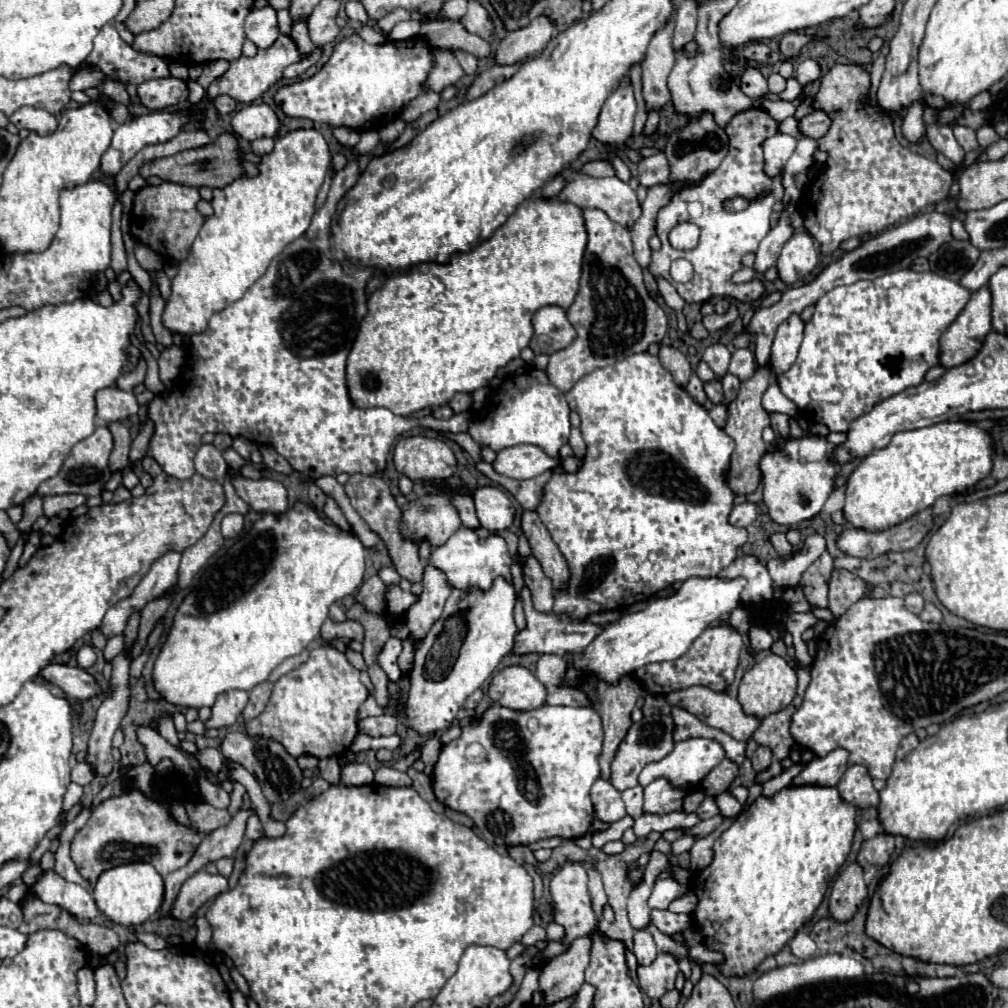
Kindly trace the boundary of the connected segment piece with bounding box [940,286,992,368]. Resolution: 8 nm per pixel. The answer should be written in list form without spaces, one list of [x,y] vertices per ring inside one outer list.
[[[988,286],[972,294],[964,312],[960,312],[940,338],[940,366],[954,368],[976,356],[980,344],[984,344],[984,336],[992,330],[990,300]]]

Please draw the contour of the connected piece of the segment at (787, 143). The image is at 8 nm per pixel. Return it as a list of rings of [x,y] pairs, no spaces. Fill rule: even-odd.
[[[776,134],[764,140],[762,148],[764,148],[764,172],[768,172],[768,176],[780,176],[784,174],[784,166],[796,148],[796,138]]]

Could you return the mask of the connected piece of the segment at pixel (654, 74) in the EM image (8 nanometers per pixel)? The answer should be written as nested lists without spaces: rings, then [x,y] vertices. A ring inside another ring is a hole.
[[[674,18],[668,20],[666,28],[656,32],[652,38],[646,60],[642,62],[642,96],[646,102],[646,112],[662,110],[670,102],[668,74],[674,68],[674,50],[672,50],[672,32]]]

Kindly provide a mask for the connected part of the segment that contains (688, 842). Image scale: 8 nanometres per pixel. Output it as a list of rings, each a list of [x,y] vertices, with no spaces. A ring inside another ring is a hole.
[[[686,834],[684,838],[680,838],[680,840],[672,842],[672,852],[674,852],[674,854],[686,852],[686,850],[690,850],[690,848],[692,848],[692,844],[694,844],[694,842],[696,842],[696,836],[692,836],[692,834]]]

